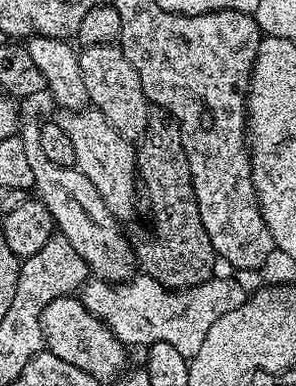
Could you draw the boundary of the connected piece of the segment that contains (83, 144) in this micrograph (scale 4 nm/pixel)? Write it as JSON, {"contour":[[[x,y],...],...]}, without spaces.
{"contour":[[[86,106],[76,110],[61,110],[56,113],[55,122],[63,126],[71,146],[75,146],[75,166],[91,181],[91,186],[99,190],[99,196],[107,202],[113,215],[122,222],[128,222],[137,208],[139,177],[137,174],[137,149],[98,108]]]}

